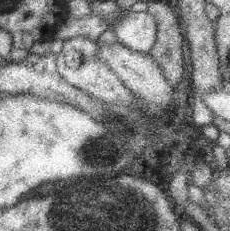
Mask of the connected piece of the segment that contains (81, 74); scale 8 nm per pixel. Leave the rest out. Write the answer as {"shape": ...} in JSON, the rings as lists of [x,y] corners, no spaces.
{"shape":[[[75,36],[64,42],[62,52],[57,54],[57,66],[59,73],[72,86],[98,97],[107,104],[119,104],[132,108],[135,95],[123,82],[122,79],[105,63],[98,58],[97,41],[90,40],[85,36]]]}

